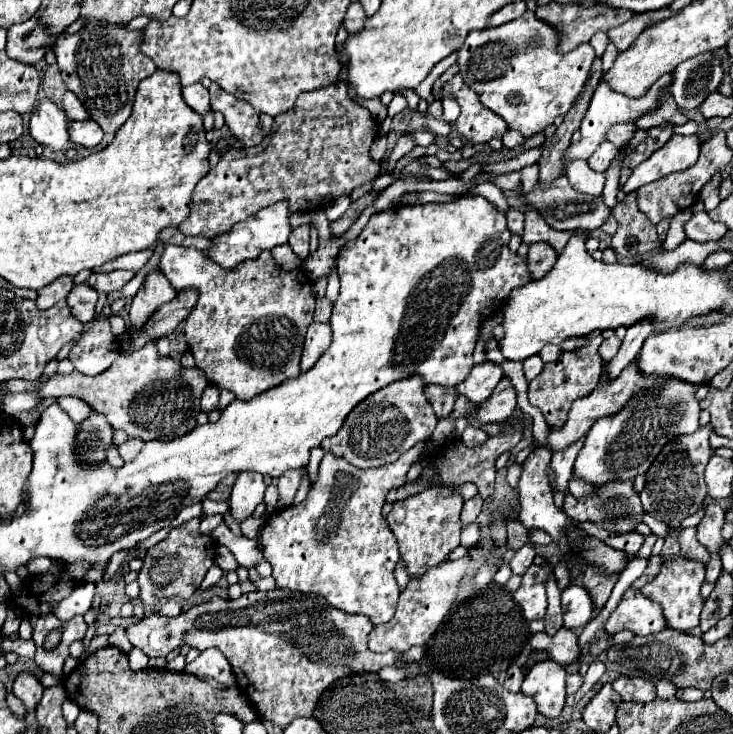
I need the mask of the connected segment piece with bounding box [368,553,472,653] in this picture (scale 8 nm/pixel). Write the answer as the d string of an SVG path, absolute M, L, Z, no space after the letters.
M468 553L458 561L444 561L436 567L430 567L422 577L410 577L406 589L400 591L398 609L394 617L388 623L376 625L372 629L372 633L368 635L368 647L376 653L384 653L390 649L404 653L414 645L424 645L438 629L438 625L444 621L452 605L456 603L462 579L470 571L470 567L472 567L472 555Z

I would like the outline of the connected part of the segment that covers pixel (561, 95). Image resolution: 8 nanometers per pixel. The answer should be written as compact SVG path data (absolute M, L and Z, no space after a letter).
M526 11L516 21L500 27L472 31L460 49L460 75L478 93L484 107L500 115L508 129L520 131L528 139L534 133L542 133L558 115L570 111L596 57L590 43L578 45L570 53L560 53L558 43L560 31Z

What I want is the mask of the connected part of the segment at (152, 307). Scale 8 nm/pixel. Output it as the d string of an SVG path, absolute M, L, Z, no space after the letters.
M154 271L148 273L130 305L130 327L134 331L142 331L146 321L150 321L150 317L174 297L176 291L172 291L172 285L168 283L168 279L164 279L162 271L160 275L156 275Z

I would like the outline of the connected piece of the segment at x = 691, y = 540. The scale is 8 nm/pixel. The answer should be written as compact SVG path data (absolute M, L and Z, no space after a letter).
M684 529L680 533L680 547L682 547L682 553L684 557L694 557L694 559L700 559L700 561L710 561L710 551L698 543L698 539L694 537L694 531L692 529Z

